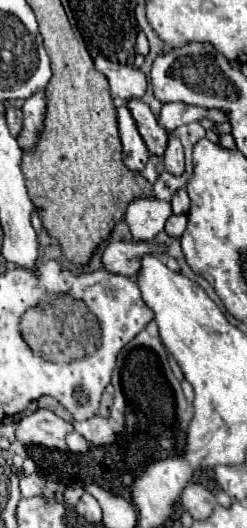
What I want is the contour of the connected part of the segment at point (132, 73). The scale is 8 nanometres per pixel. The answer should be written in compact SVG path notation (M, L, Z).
M98 56L94 60L94 66L110 82L112 98L134 100L134 98L144 96L144 92L146 92L146 76L138 68L126 66L126 64L114 64L114 62L106 60L104 56Z

